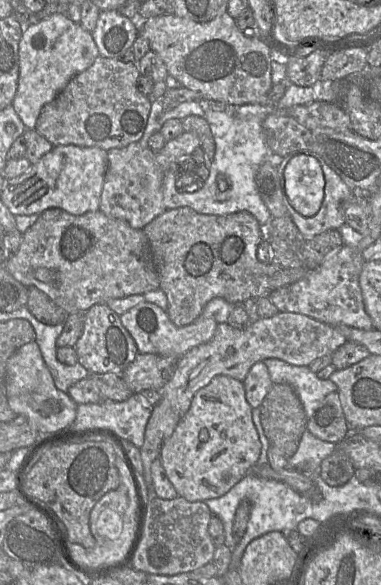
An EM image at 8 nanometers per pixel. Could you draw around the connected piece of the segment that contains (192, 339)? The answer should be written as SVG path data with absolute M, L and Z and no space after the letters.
M144 301L120 315L121 323L135 341L138 353L157 354L180 359L190 349L210 341L218 323L212 319L196 319L193 323L178 327L174 325L165 310Z

